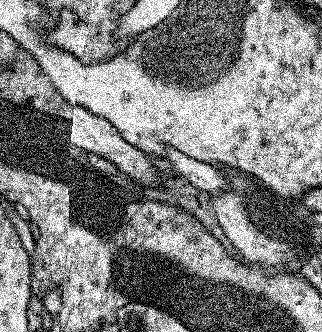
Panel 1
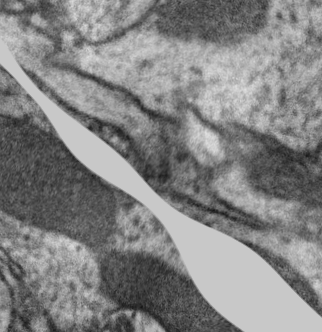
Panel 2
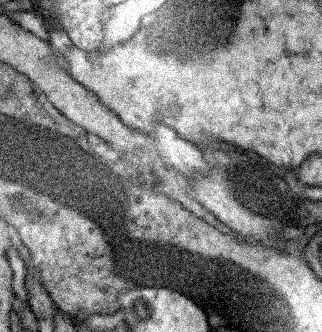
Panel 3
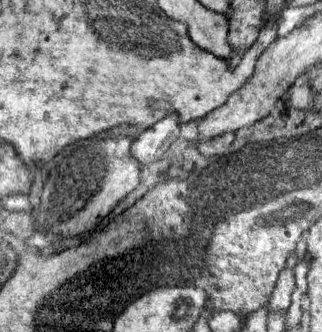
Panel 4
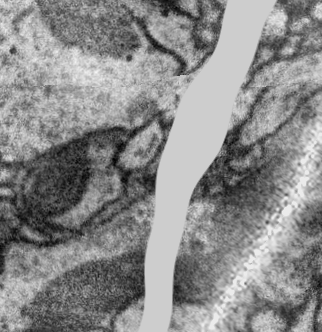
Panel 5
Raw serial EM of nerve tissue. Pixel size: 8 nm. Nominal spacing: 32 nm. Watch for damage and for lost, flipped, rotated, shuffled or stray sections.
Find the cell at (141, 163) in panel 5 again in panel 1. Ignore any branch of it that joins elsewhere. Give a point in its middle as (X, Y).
(203, 176)

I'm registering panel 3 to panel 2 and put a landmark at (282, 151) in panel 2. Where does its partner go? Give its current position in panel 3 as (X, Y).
(266, 167)

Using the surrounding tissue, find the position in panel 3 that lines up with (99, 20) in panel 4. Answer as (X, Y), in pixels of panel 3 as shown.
(224, 18)

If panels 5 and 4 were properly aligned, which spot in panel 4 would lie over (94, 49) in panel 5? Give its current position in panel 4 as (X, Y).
(137, 49)

